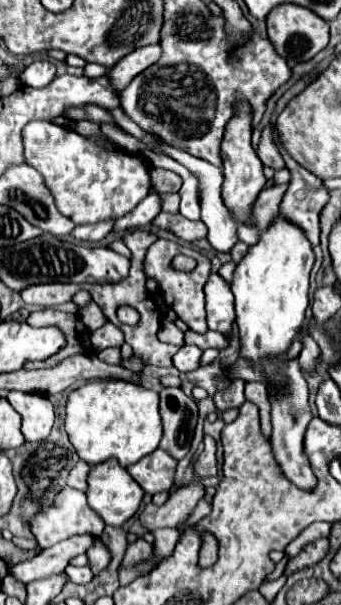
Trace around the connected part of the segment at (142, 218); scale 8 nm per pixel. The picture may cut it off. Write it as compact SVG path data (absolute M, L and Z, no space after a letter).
M151 192L149 198L145 198L145 202L141 202L135 210L125 214L125 218L115 220L113 232L127 232L127 230L137 230L141 226L147 226L159 212L161 212L159 194Z

